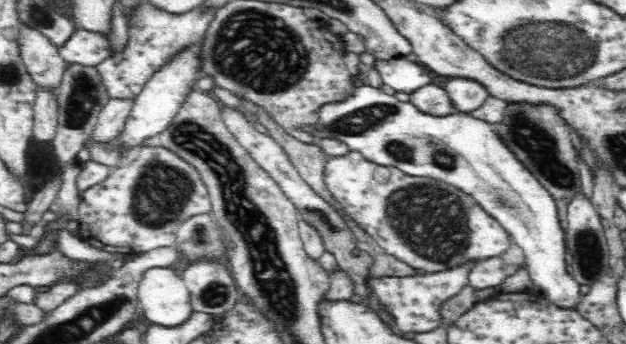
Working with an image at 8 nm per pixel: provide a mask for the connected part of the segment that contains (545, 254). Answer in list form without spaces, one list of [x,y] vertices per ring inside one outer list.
[[[365,83],[355,87],[354,93],[339,102],[325,103],[316,113],[317,122],[308,127],[308,132],[313,135],[313,143],[320,144],[322,139],[335,139],[349,147],[349,151],[359,151],[368,161],[383,166],[400,167],[408,169],[404,173],[418,177],[436,177],[448,181],[454,187],[474,195],[482,207],[496,217],[503,230],[510,233],[516,243],[524,249],[528,272],[534,285],[546,295],[547,301],[556,306],[574,308],[581,300],[580,286],[567,267],[565,229],[557,213],[557,204],[549,191],[536,179],[528,168],[518,161],[508,147],[498,139],[494,133],[493,124],[486,120],[476,119],[466,112],[456,111],[452,115],[435,116],[424,111],[414,109],[412,102],[402,102],[396,96],[388,95],[384,91],[370,87]]]

